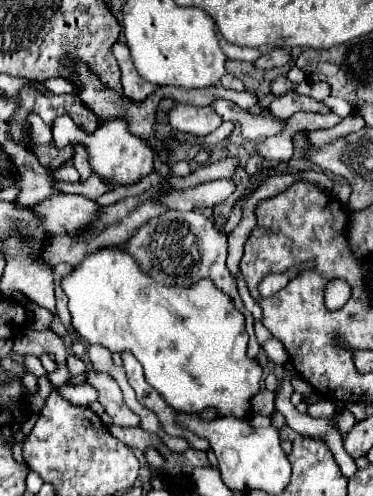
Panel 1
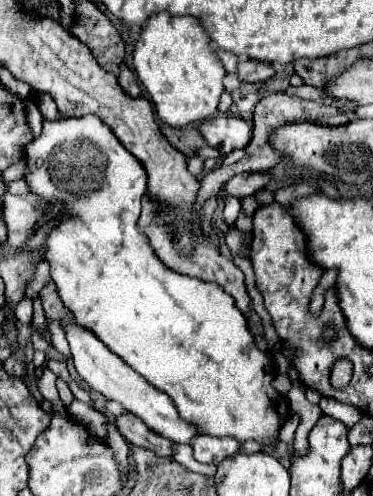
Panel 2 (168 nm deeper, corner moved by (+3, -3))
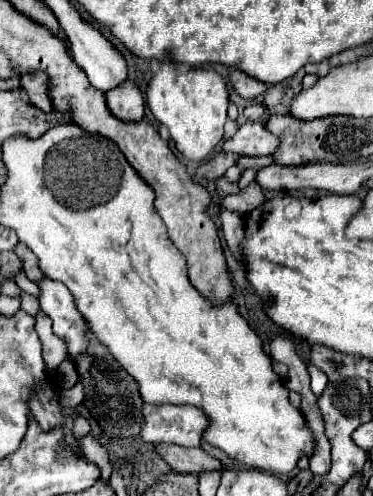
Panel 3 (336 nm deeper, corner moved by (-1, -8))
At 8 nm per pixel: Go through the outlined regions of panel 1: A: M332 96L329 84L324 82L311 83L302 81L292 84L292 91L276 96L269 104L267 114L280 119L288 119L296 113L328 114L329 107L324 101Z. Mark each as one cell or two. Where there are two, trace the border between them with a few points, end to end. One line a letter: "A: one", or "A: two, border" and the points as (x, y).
A: two, border (291, 91), (312, 97), (323, 103)

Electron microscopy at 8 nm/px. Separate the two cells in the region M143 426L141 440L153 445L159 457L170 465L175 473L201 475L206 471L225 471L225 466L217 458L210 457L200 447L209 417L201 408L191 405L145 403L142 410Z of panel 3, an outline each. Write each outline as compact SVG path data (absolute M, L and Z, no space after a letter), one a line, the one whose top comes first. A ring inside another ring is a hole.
M145 403L141 440L149 445L200 447L209 417L191 405Z
M155 444L153 449L170 465L175 473L201 475L206 471L225 471L225 466L217 458L210 457L202 448Z

